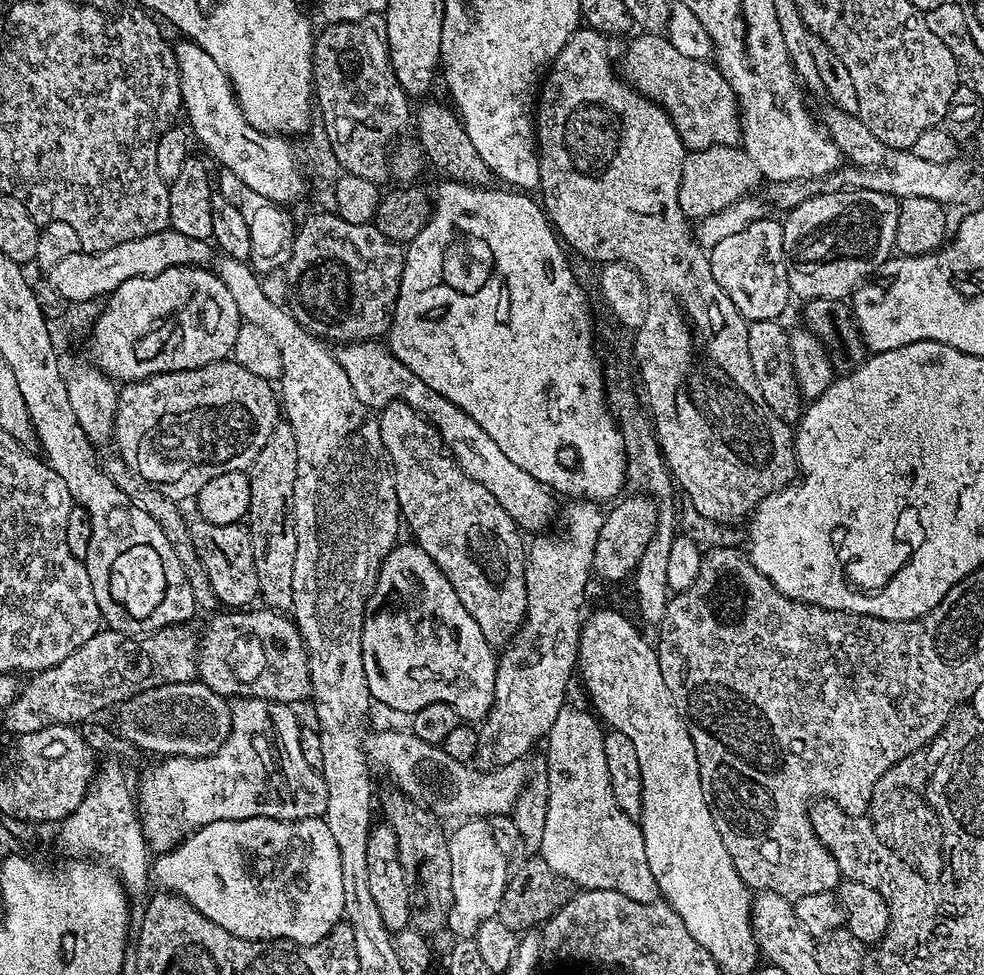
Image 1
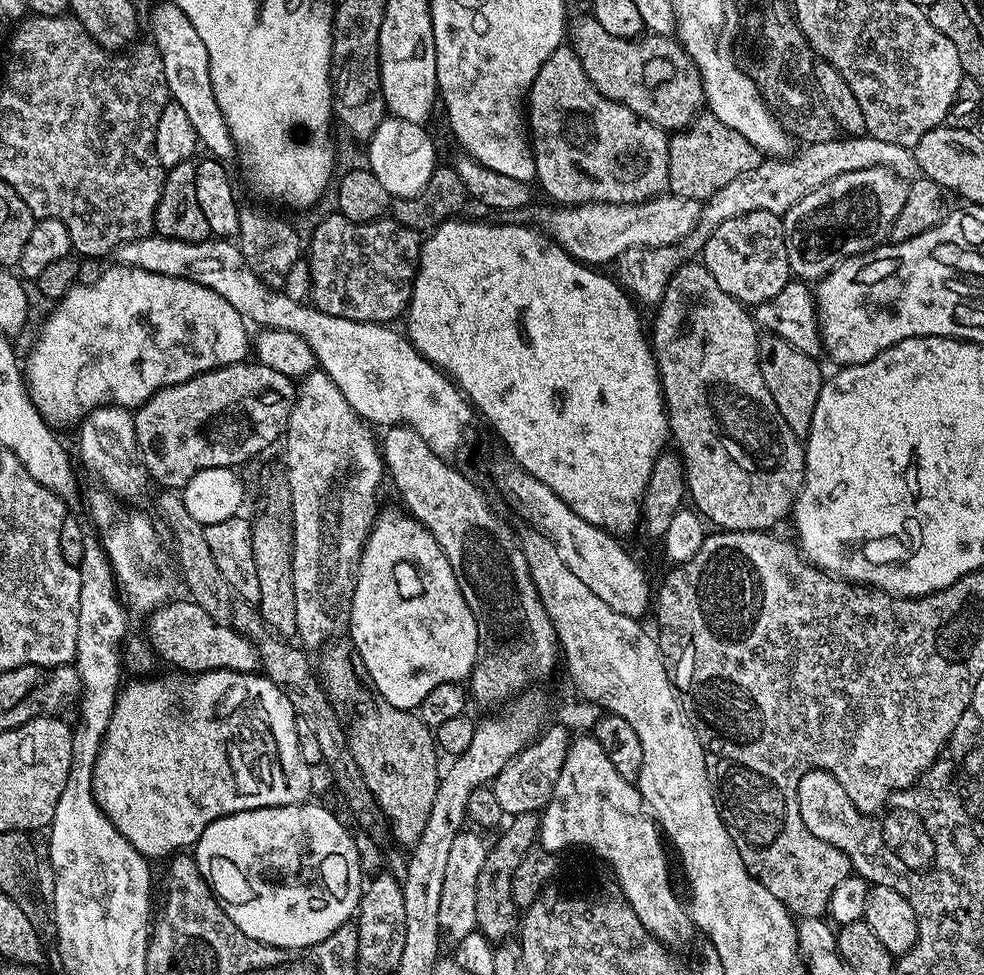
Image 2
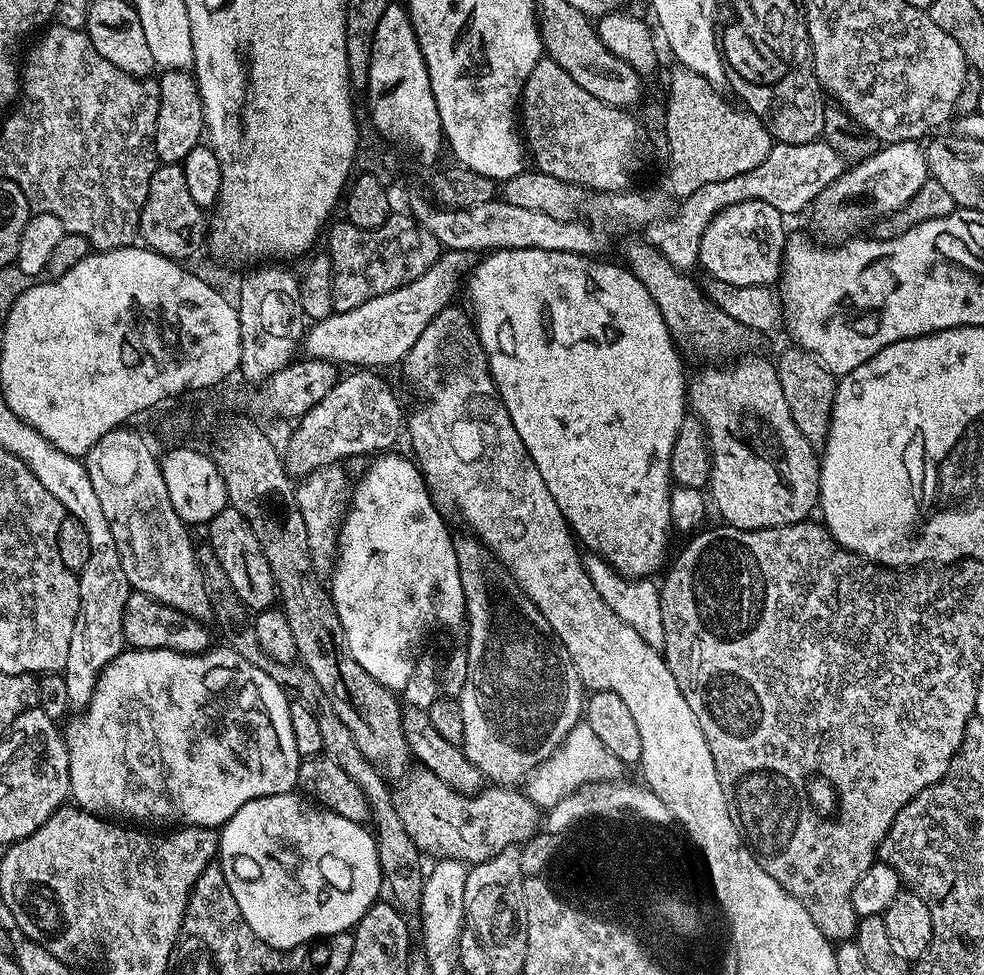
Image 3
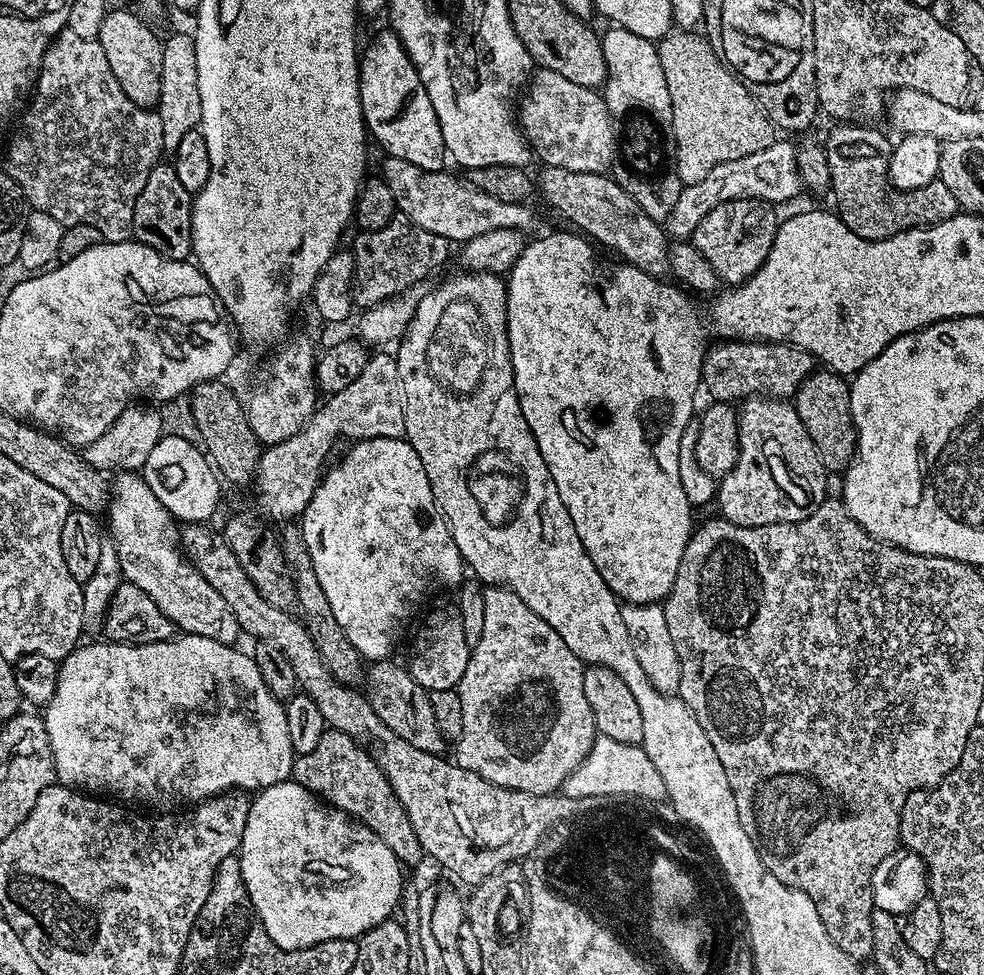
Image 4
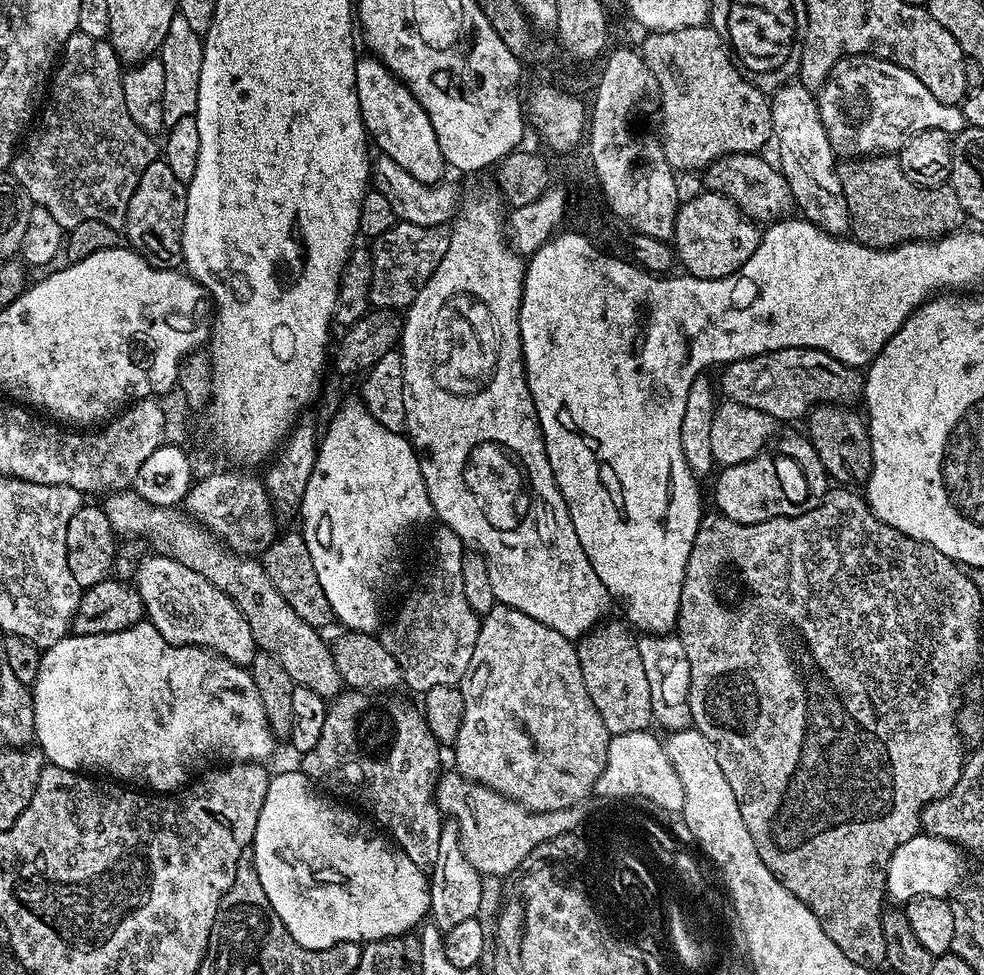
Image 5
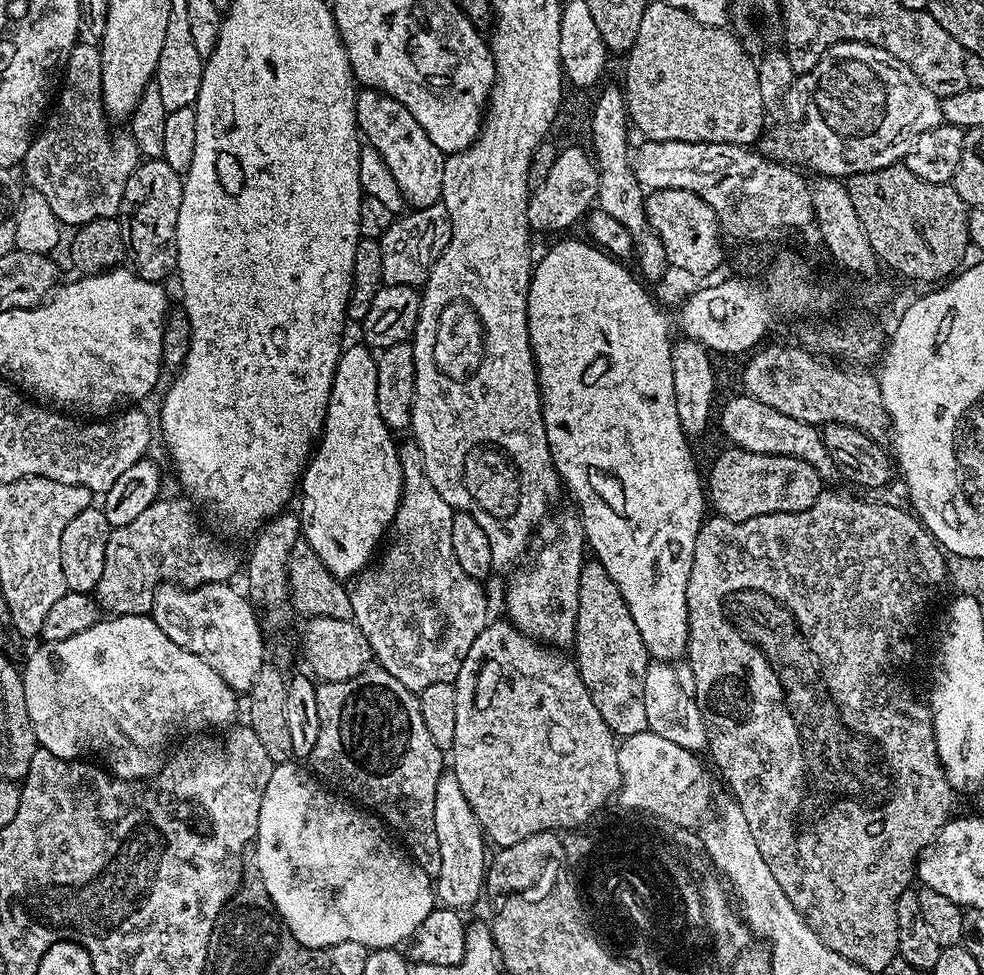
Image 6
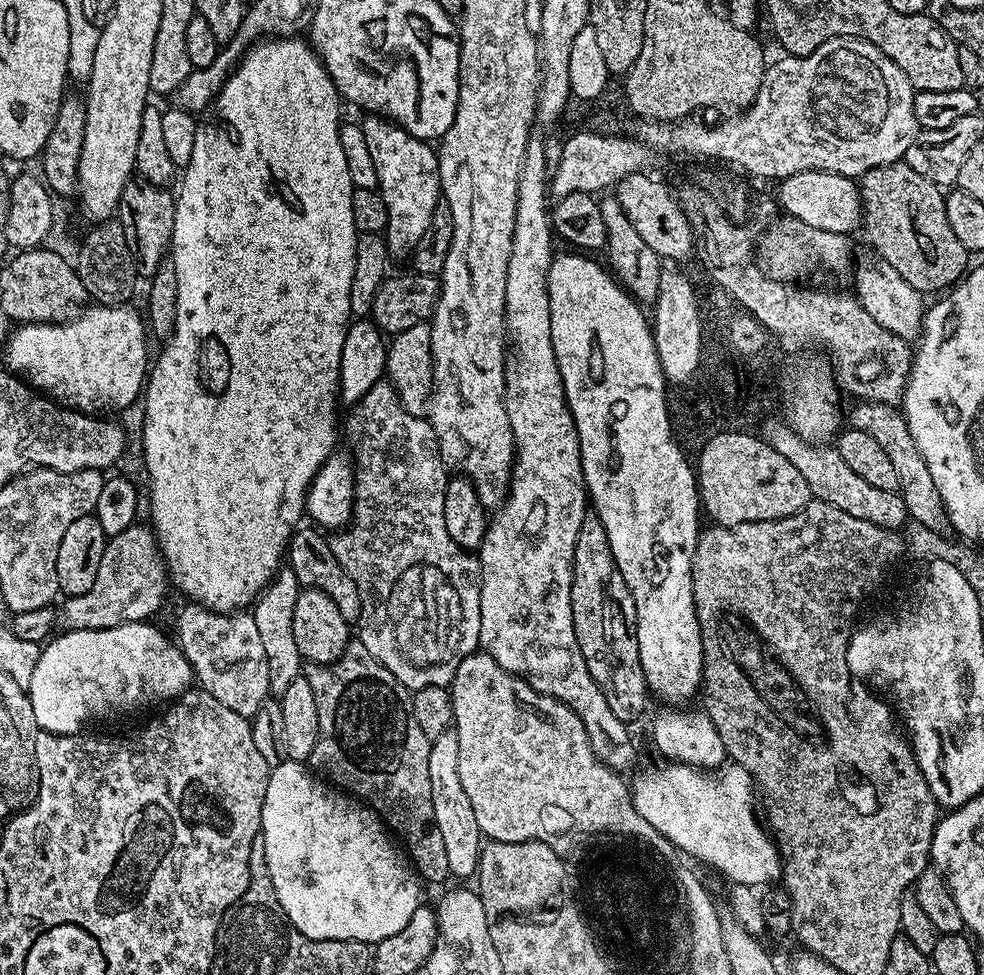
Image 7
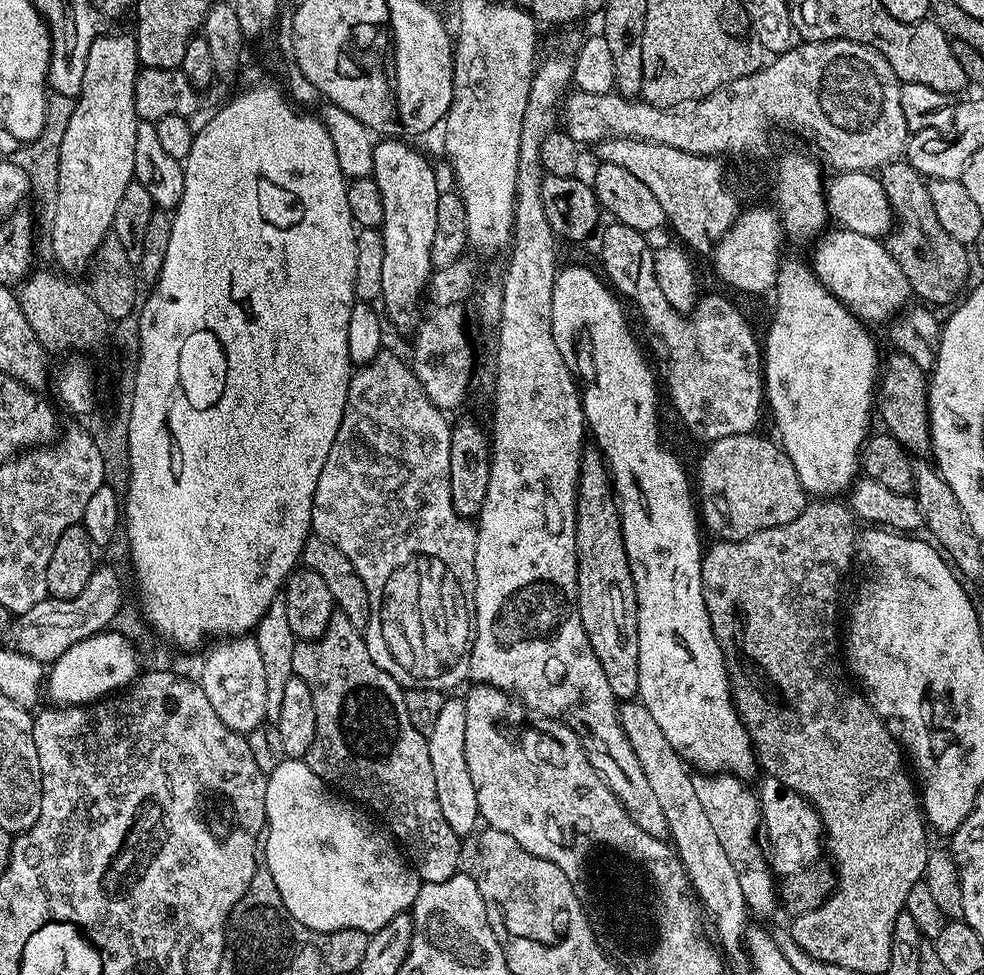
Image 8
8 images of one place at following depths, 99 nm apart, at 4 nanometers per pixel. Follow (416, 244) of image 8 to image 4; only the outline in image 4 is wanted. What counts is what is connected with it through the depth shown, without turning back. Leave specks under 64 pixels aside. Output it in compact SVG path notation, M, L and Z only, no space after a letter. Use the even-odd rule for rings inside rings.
M391 30L380 32L368 45L363 45L358 56L360 66L360 105L364 115L364 127L367 135L372 136L385 148L385 153L394 158L402 158L402 162L411 162L413 166L422 166L422 170L441 171L445 167L446 153L442 126L438 126L438 114L434 114L434 102L430 102L430 94L426 94L426 86L422 86L422 78L408 57L404 43Z

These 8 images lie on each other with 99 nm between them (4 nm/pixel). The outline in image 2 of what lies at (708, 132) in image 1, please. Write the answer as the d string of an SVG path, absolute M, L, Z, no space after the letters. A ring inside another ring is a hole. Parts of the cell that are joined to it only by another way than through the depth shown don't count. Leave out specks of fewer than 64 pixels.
M584 14L574 20L570 24L570 46L578 54L580 64L586 70L586 78L590 78L590 82L594 82L594 86L606 98L634 110L634 114L638 114L643 120L665 130L683 130L701 115L705 102L700 71L675 39L651 34L634 40L614 38L614 34L608 33L591 14Z

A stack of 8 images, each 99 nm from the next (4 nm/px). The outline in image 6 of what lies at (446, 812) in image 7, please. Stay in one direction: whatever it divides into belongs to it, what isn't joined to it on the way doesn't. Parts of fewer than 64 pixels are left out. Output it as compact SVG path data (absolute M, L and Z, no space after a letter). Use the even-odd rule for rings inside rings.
M450 770L441 773L438 778L438 790L434 792L434 831L438 833L438 850L442 850L442 870L434 880L437 901L445 908L465 910L464 908L470 907L482 896L486 888L486 837L470 802L466 802L466 794L462 794L462 786L458 786L458 778Z

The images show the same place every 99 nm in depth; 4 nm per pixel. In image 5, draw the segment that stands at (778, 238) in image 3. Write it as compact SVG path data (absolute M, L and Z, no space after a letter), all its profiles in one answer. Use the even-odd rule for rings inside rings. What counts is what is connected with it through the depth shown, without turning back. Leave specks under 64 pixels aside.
M709 190L701 196L692 196L683 201L676 210L676 225L672 231L674 251L679 263L684 263L683 271L690 276L697 276L703 280L721 280L734 274L758 250L758 242L762 235L762 228L757 221L745 216L743 210L730 197L719 190Z

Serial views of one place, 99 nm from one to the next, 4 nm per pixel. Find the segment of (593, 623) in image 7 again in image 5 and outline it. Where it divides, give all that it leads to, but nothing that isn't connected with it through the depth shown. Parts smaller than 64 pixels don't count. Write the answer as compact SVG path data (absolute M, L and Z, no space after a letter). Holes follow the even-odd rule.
M619 619L611 620L597 624L576 644L582 682L586 682L586 694L590 694L590 702L594 702L594 710L598 710L602 718L602 726L606 726L612 736L643 732L653 723L650 682L646 682L646 670L638 654L637 637L632 636L633 629Z

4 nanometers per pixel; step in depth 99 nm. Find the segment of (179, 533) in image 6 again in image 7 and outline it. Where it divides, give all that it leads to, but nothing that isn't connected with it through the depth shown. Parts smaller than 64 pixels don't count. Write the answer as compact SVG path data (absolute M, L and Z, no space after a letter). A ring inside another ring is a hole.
M133 522L132 525L130 525L129 528L127 528L126 530L122 530L121 532L119 532L119 534L117 534L117 536L111 537L111 539L109 539L107 541L107 543L105 543L104 549L102 550L102 562L98 562L98 574L94 578L94 586L90 586L90 590L86 590L86 594L82 594L81 596L67 597L67 599L65 599L63 601L65 604L62 605L61 608L58 608L58 624L59 624L59 627L61 629L67 630L69 632L73 632L74 630L106 630L107 628L113 628L114 626L122 626L123 624L139 624L141 622L147 621L149 618L152 618L152 615L154 615L155 612L159 610L160 603L163 602L164 595L167 594L168 588L169 588L169 592L170 592L170 581L168 579L168 569L164 567L164 558L163 558L163 556L160 555L160 545L157 544L157 542L156 542L155 532L152 531L151 527L148 527L148 526L144 525L144 528L143 528L143 526L140 525L140 522Z

